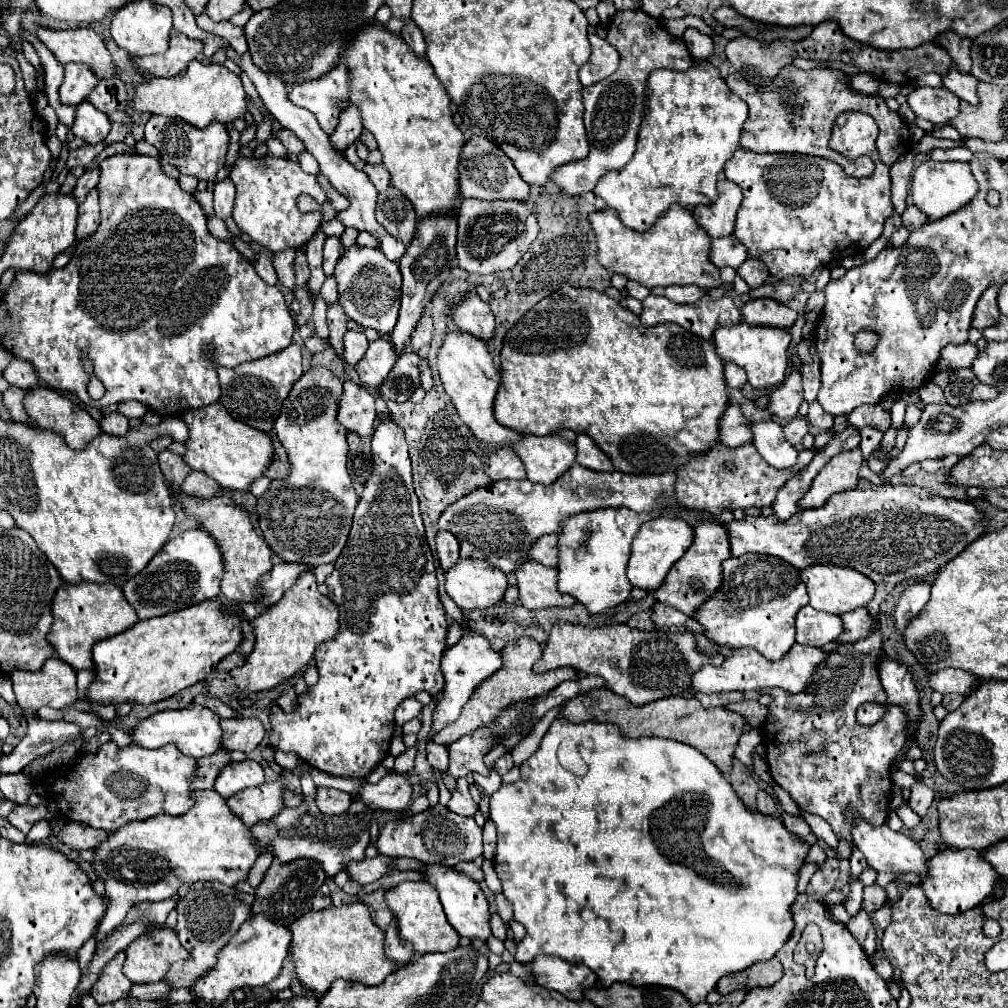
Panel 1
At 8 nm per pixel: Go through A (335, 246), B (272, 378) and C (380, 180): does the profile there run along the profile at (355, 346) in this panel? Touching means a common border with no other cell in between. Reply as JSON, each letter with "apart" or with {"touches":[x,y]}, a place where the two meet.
{"A":"apart","B":"apart","C":"apart"}

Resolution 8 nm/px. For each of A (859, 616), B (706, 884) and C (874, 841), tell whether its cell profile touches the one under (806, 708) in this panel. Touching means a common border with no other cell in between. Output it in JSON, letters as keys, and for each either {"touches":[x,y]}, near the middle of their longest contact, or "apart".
{"A":{"touches":[861,638]},"B":"apart","C":{"touches":[867,821]}}

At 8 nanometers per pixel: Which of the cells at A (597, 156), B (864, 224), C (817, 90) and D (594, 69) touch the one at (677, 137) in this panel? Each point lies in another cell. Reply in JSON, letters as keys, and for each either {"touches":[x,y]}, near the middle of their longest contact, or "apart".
{"A":{"touches":[641,120]},"B":{"touches":[729,158]},"C":{"touches":[746,106]},"D":"apart"}

